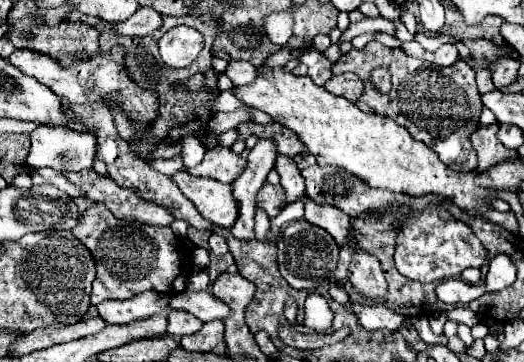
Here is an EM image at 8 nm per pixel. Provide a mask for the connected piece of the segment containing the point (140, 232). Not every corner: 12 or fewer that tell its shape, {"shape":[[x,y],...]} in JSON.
{"shape":[[103,203],[73,235],[97,263],[91,305],[177,295],[189,251],[169,227]]}

